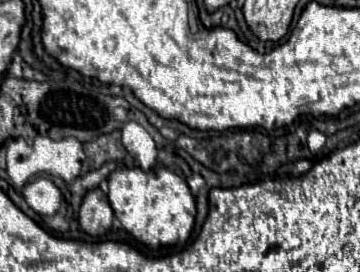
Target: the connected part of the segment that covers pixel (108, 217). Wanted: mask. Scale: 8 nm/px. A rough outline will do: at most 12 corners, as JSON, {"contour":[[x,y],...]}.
{"contour":[[88,191],[78,221],[82,231],[100,237],[114,221],[106,195]]}

